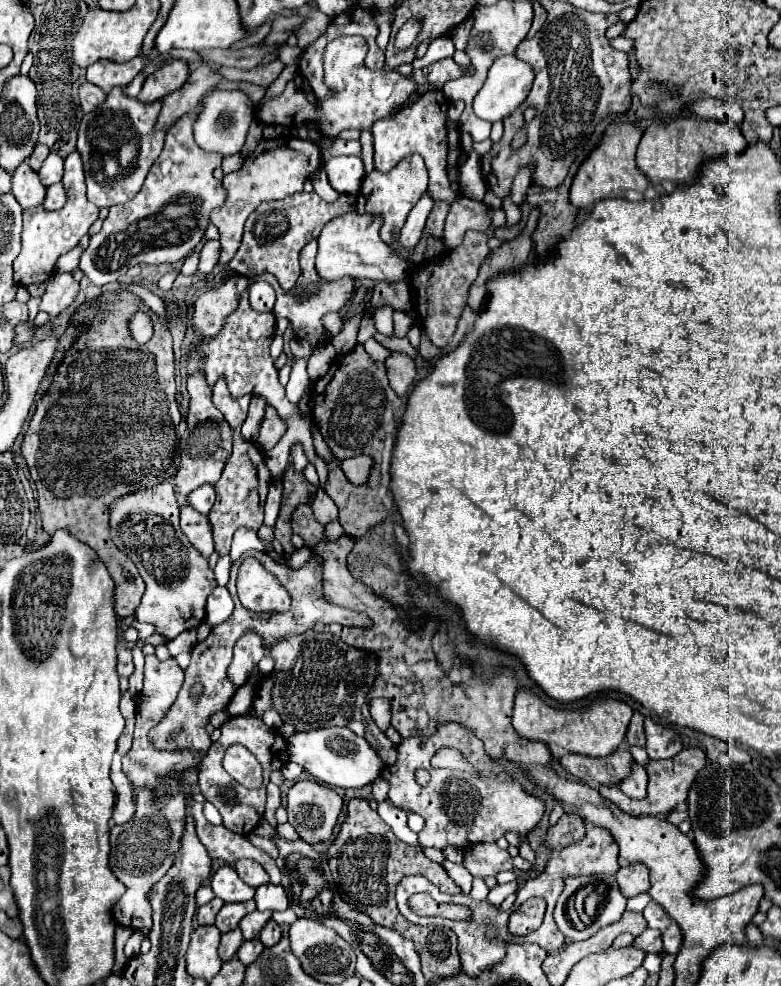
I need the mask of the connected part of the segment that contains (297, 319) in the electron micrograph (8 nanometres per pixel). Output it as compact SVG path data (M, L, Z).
M309 240L305 244L303 252L301 252L301 276L299 276L295 288L291 288L287 292L281 290L277 278L273 274L267 274L267 272L261 274L259 278L267 280L277 292L277 302L275 302L273 314L277 318L287 318L293 326L295 336L299 340L307 340L311 346L319 346L319 344L325 344L329 340L321 318L327 312L339 312L355 294L355 280L353 278L341 278L341 280L335 280L335 282L327 282L317 274L315 264L313 264L313 240Z

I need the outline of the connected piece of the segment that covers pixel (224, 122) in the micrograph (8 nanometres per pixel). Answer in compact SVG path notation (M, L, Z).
M211 90L205 96L205 108L195 122L195 142L207 152L221 152L223 156L241 152L249 124L253 120L253 102L243 92Z

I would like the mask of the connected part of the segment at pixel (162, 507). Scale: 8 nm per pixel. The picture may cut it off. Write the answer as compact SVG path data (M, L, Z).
M153 488L131 492L111 504L109 524L111 540L135 562L147 584L141 604L135 610L135 618L153 624L155 634L165 636L167 642L181 632L199 626L205 618L207 596L217 582L207 560L199 556L179 528L177 500L161 500L161 492L153 492Z

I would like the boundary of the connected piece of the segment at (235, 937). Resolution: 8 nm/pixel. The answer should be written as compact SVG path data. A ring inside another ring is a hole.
M231 930L227 934L221 934L221 944L219 944L219 958L225 962L225 960L231 960L235 958L239 946L243 944L243 936L241 936L241 930Z

